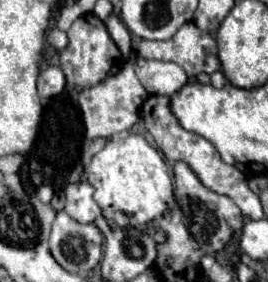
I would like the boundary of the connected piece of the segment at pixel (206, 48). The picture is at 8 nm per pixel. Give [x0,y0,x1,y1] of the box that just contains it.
[135,23,221,77]

